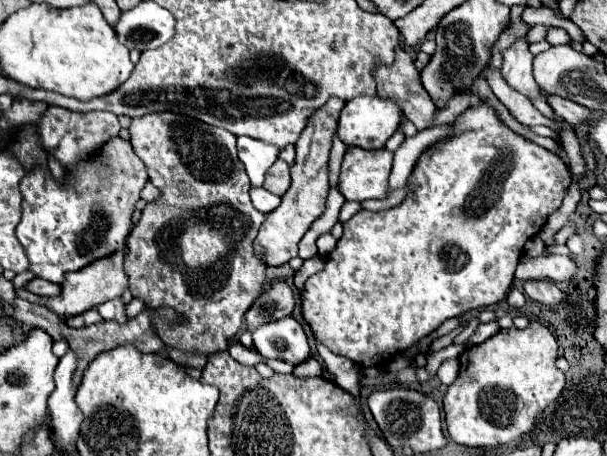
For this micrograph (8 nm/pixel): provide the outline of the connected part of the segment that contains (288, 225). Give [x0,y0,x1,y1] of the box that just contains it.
[253,97,343,265]

